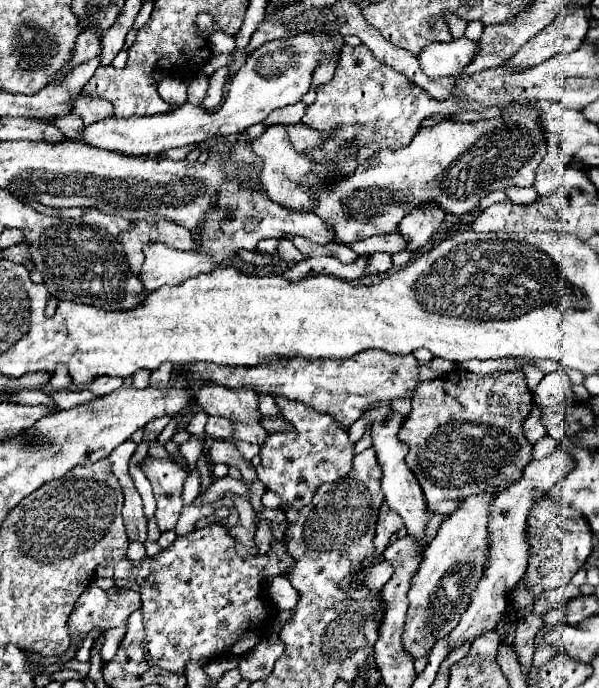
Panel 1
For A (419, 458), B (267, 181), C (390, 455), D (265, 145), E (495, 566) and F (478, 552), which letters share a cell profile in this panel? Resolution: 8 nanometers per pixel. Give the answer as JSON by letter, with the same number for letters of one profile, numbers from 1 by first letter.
{"A":1,"B":2,"C":3,"D":2,"E":4,"F":5}

